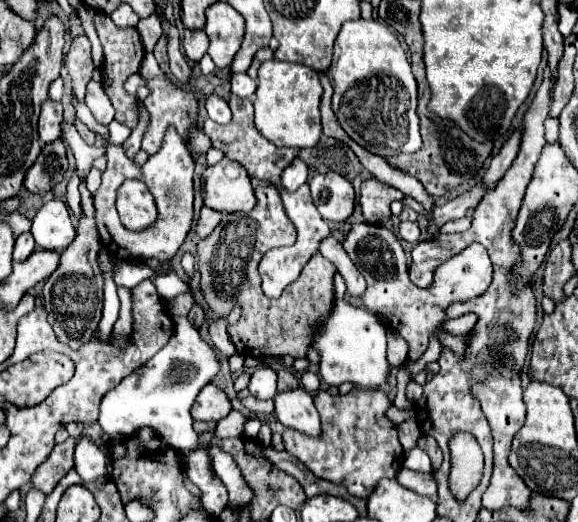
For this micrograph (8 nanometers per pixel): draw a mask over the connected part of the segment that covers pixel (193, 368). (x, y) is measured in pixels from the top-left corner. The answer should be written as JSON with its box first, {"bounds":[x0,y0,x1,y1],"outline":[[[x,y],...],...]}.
{"bounds":[98,315,220,451],"outline":[[[174,315],[172,321],[174,335],[168,345],[102,397],[98,423],[108,437],[126,441],[142,427],[150,427],[160,441],[176,451],[196,445],[198,435],[192,429],[190,409],[198,391],[218,373],[220,363],[216,359],[216,351],[202,341],[200,333],[186,317]]]}

